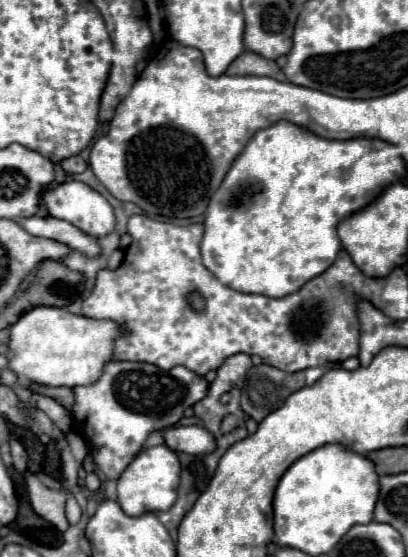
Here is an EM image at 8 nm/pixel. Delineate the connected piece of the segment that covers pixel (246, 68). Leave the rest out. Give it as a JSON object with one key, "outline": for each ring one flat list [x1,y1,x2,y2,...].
{"outline":[[242,52,226,70,230,76,242,76,242,74,254,74,254,76,270,76,276,80,284,80,282,70,276,66,274,60,266,60,254,52]]}

